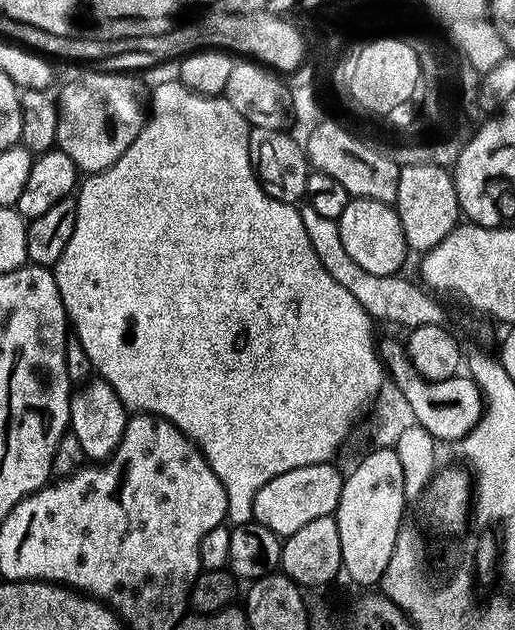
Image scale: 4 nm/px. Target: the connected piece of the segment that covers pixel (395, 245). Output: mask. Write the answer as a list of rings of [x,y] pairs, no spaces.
[[[365,197],[349,200],[346,211],[342,211],[339,224],[342,245],[350,258],[358,263],[358,267],[376,276],[390,276],[401,272],[404,256],[409,256],[410,250],[404,241],[402,223],[392,205]]]

